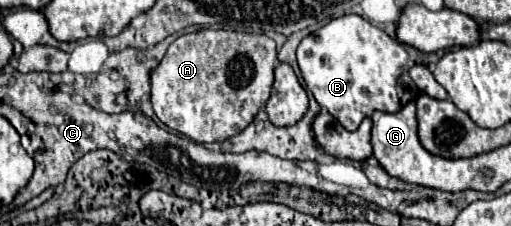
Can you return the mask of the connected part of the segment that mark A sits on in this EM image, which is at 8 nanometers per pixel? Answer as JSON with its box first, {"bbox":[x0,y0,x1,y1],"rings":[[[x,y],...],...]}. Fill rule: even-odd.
{"bbox":[152,29,276,143],"rings":[[[202,29],[178,37],[166,51],[160,65],[152,71],[152,107],[156,117],[170,129],[194,139],[196,143],[226,141],[246,129],[262,105],[266,105],[274,81],[276,43],[266,35]]]}

